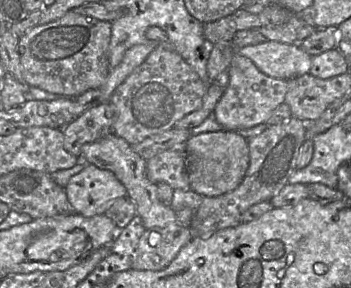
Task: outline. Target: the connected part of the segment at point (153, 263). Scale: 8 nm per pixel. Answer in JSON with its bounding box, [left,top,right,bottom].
[132,222,191,271]

